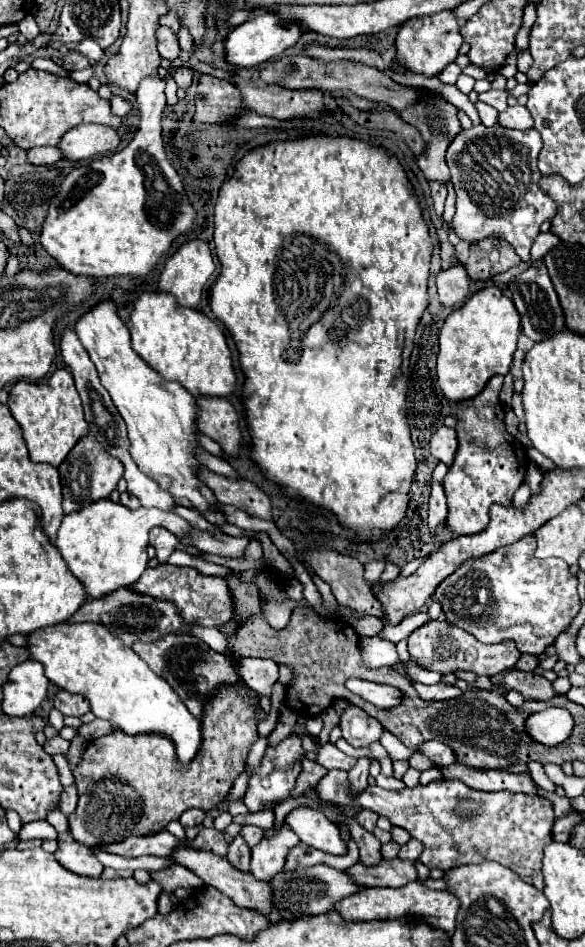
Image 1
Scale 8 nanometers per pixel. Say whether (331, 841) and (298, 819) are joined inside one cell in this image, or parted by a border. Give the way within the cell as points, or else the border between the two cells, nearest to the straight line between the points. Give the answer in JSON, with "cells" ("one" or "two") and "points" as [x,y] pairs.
{"cells":"one","points":[[327,832]]}

